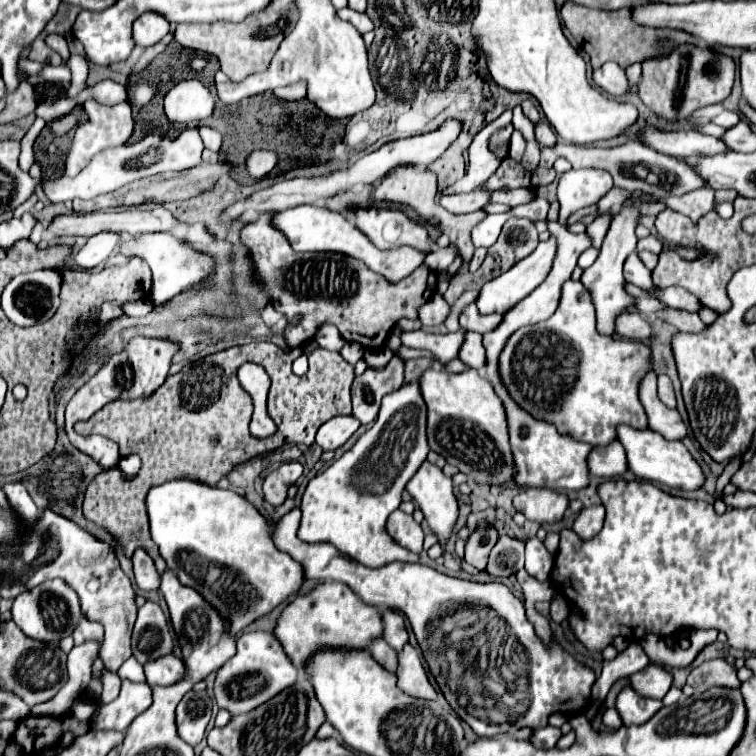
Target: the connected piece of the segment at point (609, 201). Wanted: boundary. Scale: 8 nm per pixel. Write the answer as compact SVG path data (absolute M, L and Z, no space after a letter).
M613 187L601 201L599 201L599 209L601 211L607 211L609 207L613 205L621 205L625 199L631 197L631 191L625 191L625 189L619 189L619 187Z

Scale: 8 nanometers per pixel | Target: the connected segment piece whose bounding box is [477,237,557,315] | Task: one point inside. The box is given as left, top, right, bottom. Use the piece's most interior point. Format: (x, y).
(500, 294)

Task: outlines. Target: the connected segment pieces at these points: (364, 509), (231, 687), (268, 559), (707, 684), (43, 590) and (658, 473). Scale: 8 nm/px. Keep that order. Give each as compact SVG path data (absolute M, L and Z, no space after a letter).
M417 383L403 385L395 393L385 395L375 425L367 433L363 433L357 439L357 443L341 459L337 459L329 469L325 469L323 473L315 475L309 481L309 485L303 493L303 499L301 499L303 519L301 519L301 527L299 527L297 535L307 543L329 541L341 553L349 555L351 559L355 559L367 567L381 567L381 565L387 565L393 561L417 563L419 555L415 555L415 553L395 545L395 541L391 541L391 537L385 531L385 521L387 521L389 513L393 513L401 505L401 493L403 493L407 481L411 479L411 475L415 475L415 471L419 469L419 465L425 461L425 457L429 453L425 423L427 423L427 407L425 407L425 401L421 397Z
M251 631L241 633L237 639L237 653L217 671L215 679L215 699L221 709L227 709L231 715L247 713L257 705L269 701L289 685L293 685L299 677L295 665L285 655L277 637L267 631Z
M173 479L151 487L145 505L151 537L157 543L167 569L173 571L183 585L197 589L225 619L229 619L233 633L239 633L245 625L269 613L301 587L303 567L275 547L265 517L243 495L209 487L199 481Z
M711 659L711 661L703 661L699 667L695 667L691 671L691 675L687 677L687 683L703 693L711 687L741 687L741 681L735 675L735 669L725 661L725 659Z
M51 579L51 581L45 581L43 585L37 585L29 591L19 593L19 597L15 597L15 601L13 601L11 615L13 615L13 621L17 623L17 627L27 637L33 637L39 641L59 641L63 637L71 635L73 629L77 627L77 623L83 619L83 613L79 607L79 597L63 579Z
M629 425L617 427L617 441L625 447L627 467L639 479L663 483L667 487L683 491L699 489L705 481L701 467L697 465L697 461L691 457L691 453L685 449L681 441L667 441L661 433L655 433L653 429L631 429Z

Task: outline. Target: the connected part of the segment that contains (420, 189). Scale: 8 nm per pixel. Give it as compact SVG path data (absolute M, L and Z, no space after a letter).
M399 167L395 169L391 175L387 175L385 179L381 179L379 183L375 183L375 199L385 199L385 201L397 201L397 203L407 203L411 205L419 217L423 217L425 221L429 221L431 225L437 225L441 231L451 231L453 233L453 241L457 243L459 251L461 251L461 259L467 265L473 257L473 243L471 243L471 227L473 223L477 223L479 219L485 217L483 211L473 211L467 215L453 215L449 211L445 211L439 203L437 203L437 177L435 173L427 171L427 169L417 169L417 167Z

